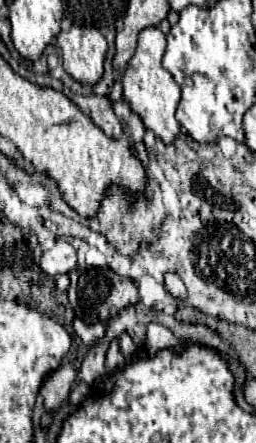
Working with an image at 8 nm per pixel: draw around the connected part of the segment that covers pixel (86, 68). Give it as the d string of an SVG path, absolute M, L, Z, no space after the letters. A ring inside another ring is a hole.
M73 25L59 33L57 47L61 49L65 71L83 85L95 85L103 75L107 41L99 29Z

